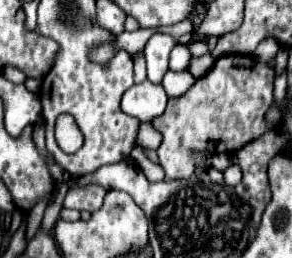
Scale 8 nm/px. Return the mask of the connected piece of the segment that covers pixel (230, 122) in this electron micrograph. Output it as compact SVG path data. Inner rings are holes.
M223 56L197 84L179 98L169 98L161 116L153 118L155 130L163 134L157 150L167 180L191 178L195 172L189 150L211 150L211 140L221 142L225 152L239 150L245 142L259 138L265 130L265 110L273 104L273 66L259 64L253 56Z

